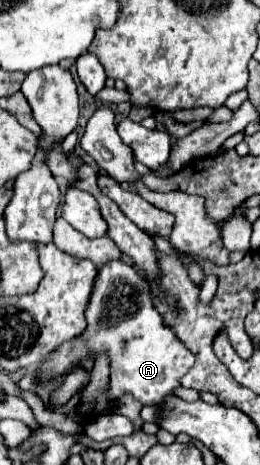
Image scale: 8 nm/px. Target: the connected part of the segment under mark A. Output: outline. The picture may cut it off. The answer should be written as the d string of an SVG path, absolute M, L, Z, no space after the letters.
M123 260L105 262L97 270L93 294L85 308L85 320L87 328L77 338L57 346L57 350L35 368L35 388L61 384L71 368L81 366L83 360L97 360L105 354L111 370L105 390L109 402L117 402L129 394L141 404L159 404L165 396L175 394L175 388L181 386L181 378L195 364L195 354L175 336L153 306L151 284Z

